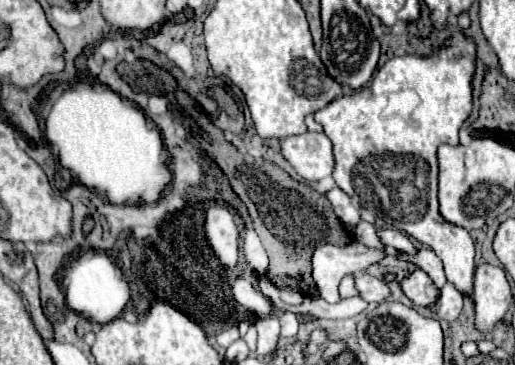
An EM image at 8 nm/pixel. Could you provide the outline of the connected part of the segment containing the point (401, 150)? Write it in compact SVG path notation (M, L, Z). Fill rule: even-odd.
M462 32L454 34L448 42L446 48L442 50L436 50L432 52L430 56L422 58L422 56L400 56L400 58L392 58L388 60L380 70L378 74L372 78L372 82L368 86L364 86L362 90L356 90L356 92L350 92L350 94L344 94L342 98L336 98L334 102L330 102L326 108L318 110L314 116L316 116L316 122L322 124L324 128L324 134L332 140L334 144L334 182L338 184L338 188L342 188L348 196L358 196L360 204L368 210L374 210L374 214L382 220L386 220L392 228L396 230L402 230L406 232L408 236L416 238L418 242L430 246L438 258L442 260L444 264L444 272L446 272L446 278L450 284L454 284L454 288L464 296L464 298L472 298L472 276L474 276L474 242L470 238L470 234L466 230L462 230L460 226L450 226L450 222L446 222L439 212L438 202L438 160L437 149L440 146L440 142L448 142L452 146L458 144L458 130L460 126L464 124L464 120L468 118L470 110L472 110L472 88L470 88L470 82L472 82L472 72L474 72L474 44L470 40L466 40L462 36ZM408 186L414 186L414 192L408 190Z

